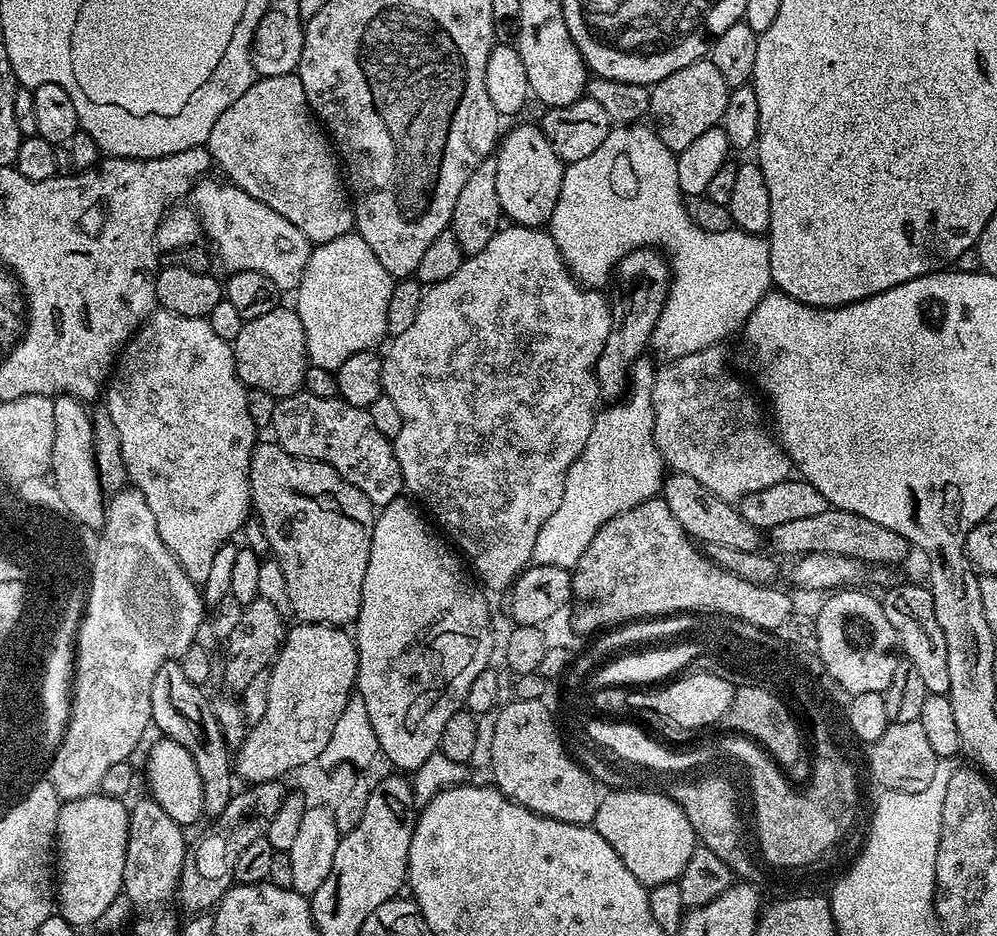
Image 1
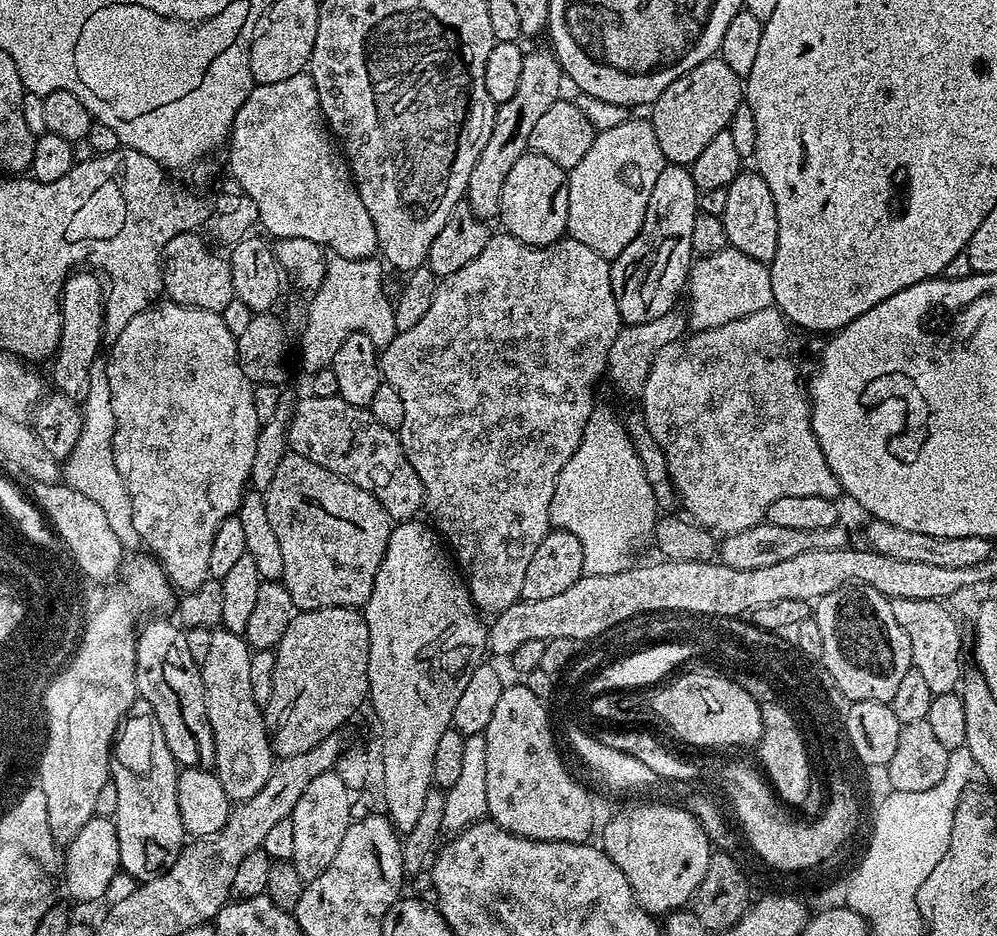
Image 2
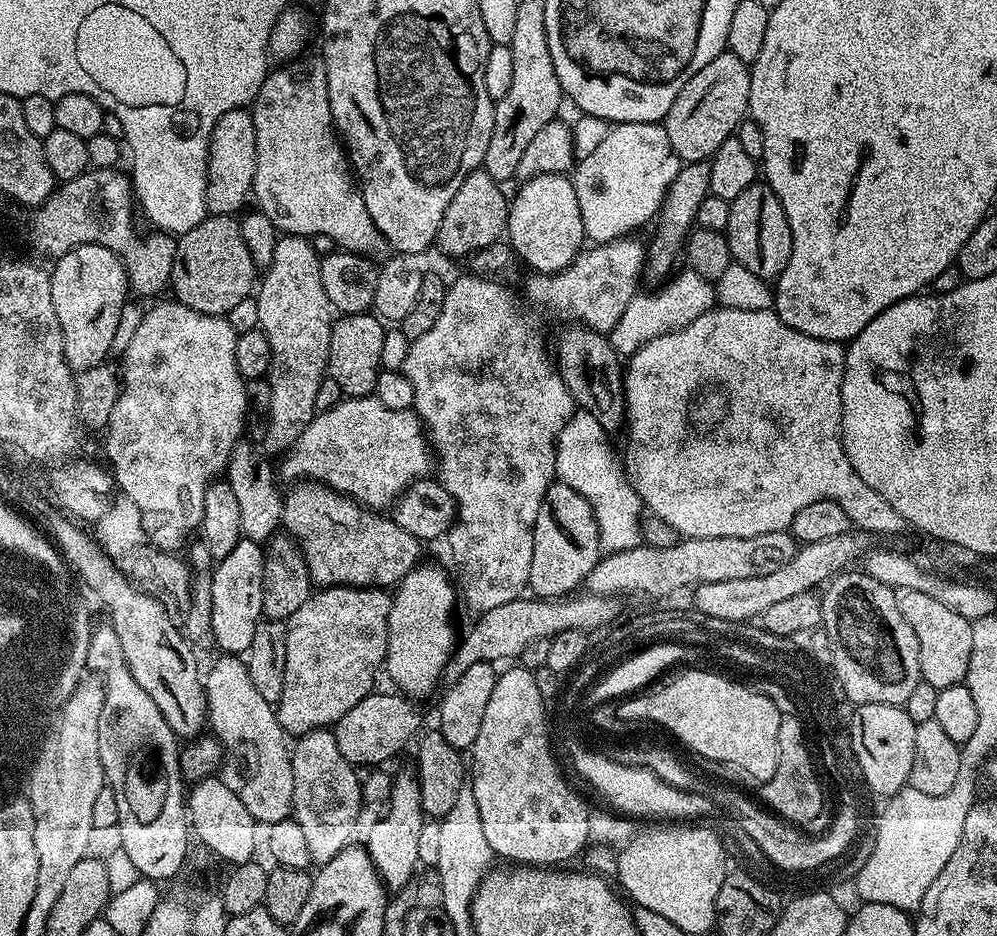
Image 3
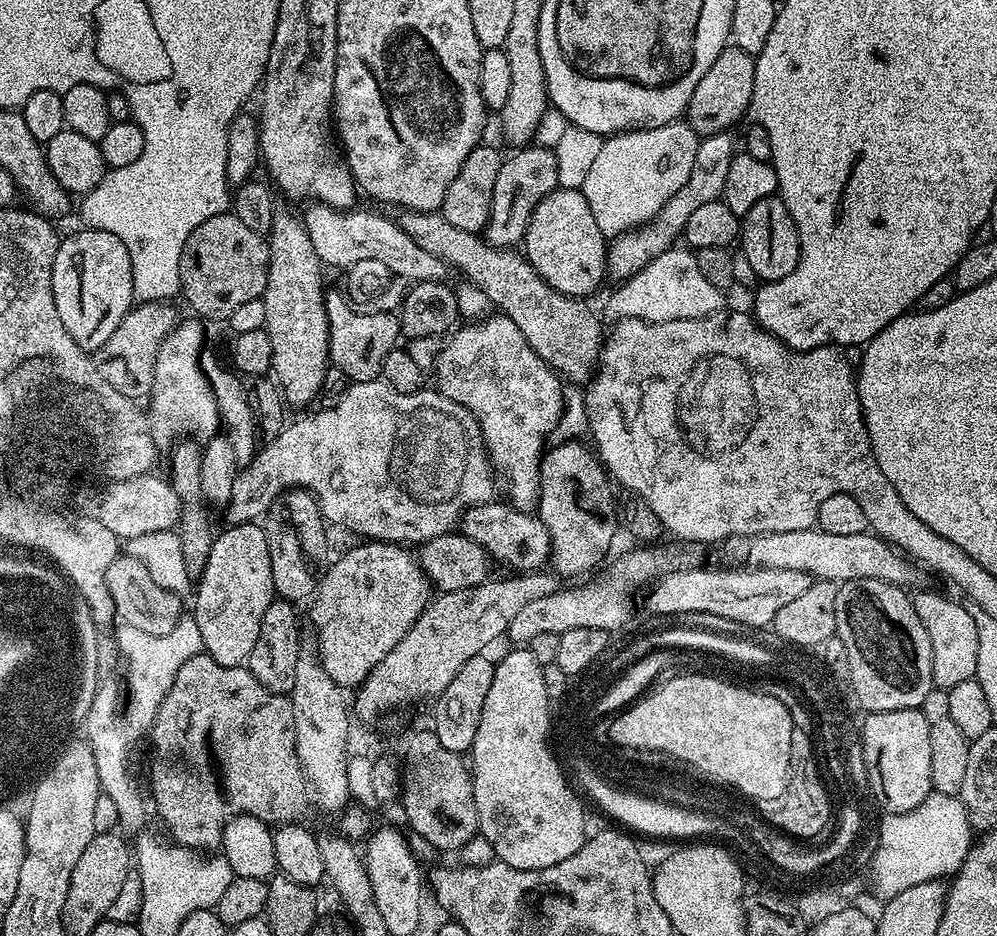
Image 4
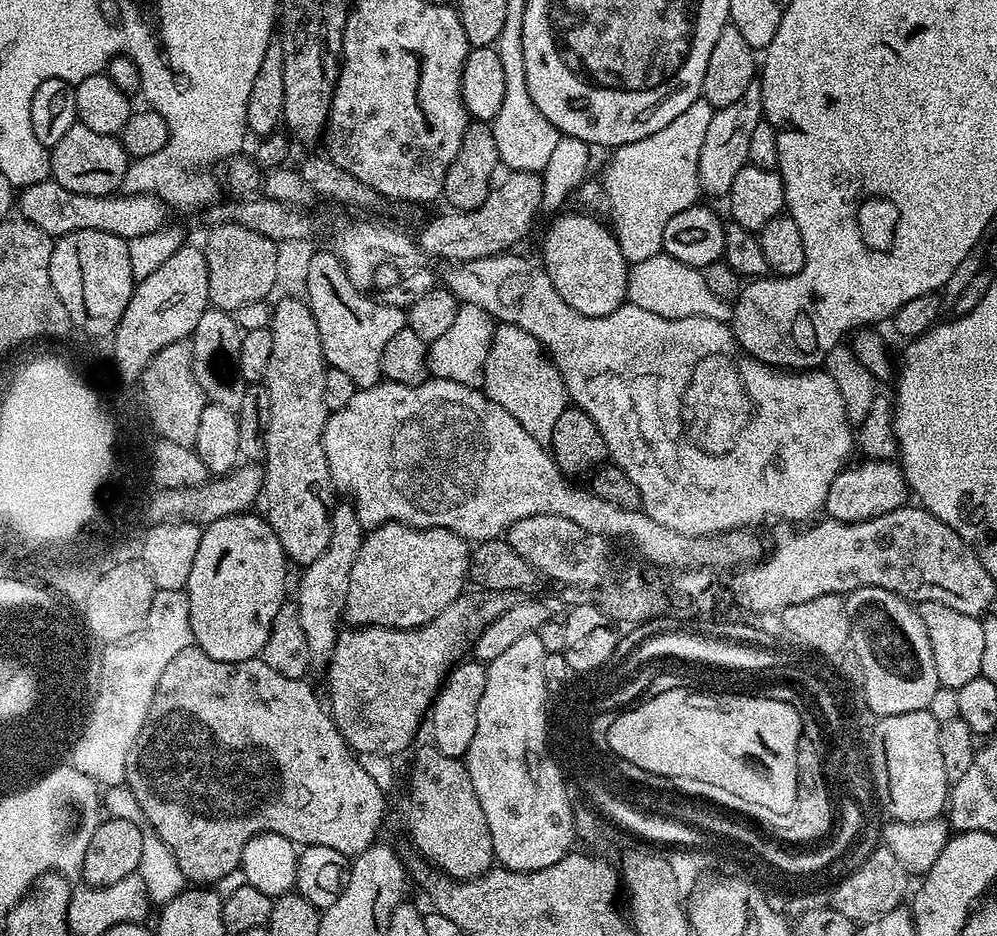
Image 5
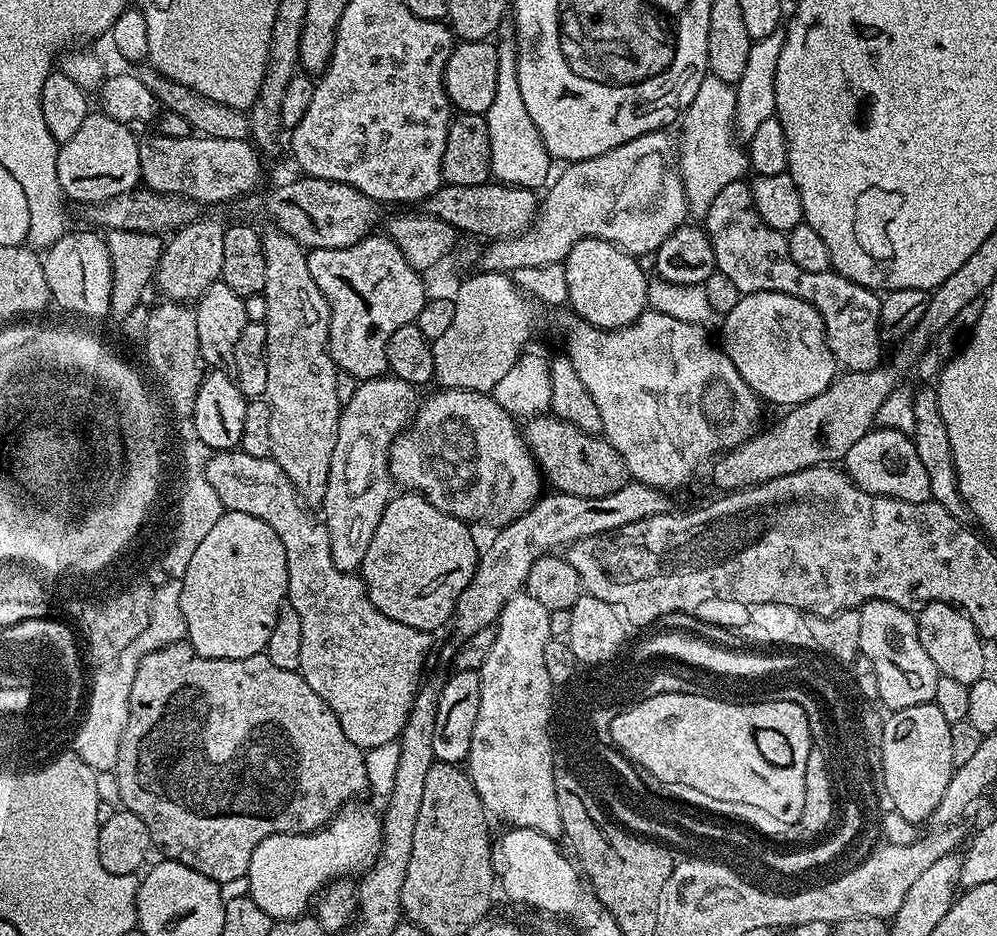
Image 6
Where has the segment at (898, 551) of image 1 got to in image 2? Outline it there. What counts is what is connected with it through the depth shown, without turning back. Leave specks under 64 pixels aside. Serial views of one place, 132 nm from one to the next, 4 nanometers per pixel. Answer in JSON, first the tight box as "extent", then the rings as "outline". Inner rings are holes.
{"extent":[719,522,849,570],"outline":[[[761,522],[741,532],[729,532],[719,541],[719,563],[730,566],[734,570],[758,570],[761,566],[774,566],[778,562],[786,562],[798,554],[806,554],[806,550],[838,550],[849,547],[848,532],[843,523],[836,523],[822,530],[789,530],[786,526],[774,526]]]}

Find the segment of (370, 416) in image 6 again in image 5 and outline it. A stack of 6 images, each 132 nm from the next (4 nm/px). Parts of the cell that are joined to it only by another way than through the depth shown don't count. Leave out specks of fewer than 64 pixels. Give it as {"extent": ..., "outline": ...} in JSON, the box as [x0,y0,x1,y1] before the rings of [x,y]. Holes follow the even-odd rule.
{"extent":[294,502,366,665],"outline":[[[344,502],[331,509],[332,529],[330,542],[322,554],[318,554],[315,562],[307,565],[300,576],[300,585],[296,588],[294,603],[298,610],[298,622],[302,624],[302,634],[306,636],[308,659],[313,665],[327,665],[328,655],[336,645],[336,637],[341,629],[344,616],[346,590],[350,584],[350,566],[354,566],[354,558],[358,558],[360,547],[366,532],[360,519],[356,517],[356,509],[351,503]]]}

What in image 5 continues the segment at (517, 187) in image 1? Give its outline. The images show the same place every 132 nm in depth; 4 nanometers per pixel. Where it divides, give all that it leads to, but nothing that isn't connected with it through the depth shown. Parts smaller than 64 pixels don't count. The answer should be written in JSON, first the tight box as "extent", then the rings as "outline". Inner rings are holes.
{"extent":[544,212,628,316],"outline":[[[568,212],[560,216],[548,228],[544,236],[544,273],[554,282],[554,290],[578,314],[583,316],[605,316],[618,310],[628,295],[628,260],[622,254],[616,237],[607,223],[599,224],[592,216],[580,212]]]}

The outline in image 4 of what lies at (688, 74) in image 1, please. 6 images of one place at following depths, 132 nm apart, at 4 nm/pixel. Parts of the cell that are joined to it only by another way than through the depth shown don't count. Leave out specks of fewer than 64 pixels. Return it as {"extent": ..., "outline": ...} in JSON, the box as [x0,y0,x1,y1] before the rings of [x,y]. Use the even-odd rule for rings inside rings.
{"extent":[686,46,756,138],"outline":[[[725,46],[714,58],[714,66],[702,74],[702,82],[694,86],[694,94],[690,94],[690,102],[686,113],[686,123],[703,138],[719,132],[729,131],[751,109],[754,94],[754,70],[756,61],[746,50],[738,50],[734,46]]]}

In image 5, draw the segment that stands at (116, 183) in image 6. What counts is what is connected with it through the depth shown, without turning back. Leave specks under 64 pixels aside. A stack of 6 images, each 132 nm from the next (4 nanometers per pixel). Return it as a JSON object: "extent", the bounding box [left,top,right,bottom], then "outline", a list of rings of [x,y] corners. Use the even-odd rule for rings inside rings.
{"extent":[50,122,130,196],"outline":[[[79,122],[70,126],[66,135],[52,147],[50,159],[51,179],[66,186],[66,190],[74,190],[74,194],[91,196],[111,196],[119,193],[130,163],[129,154],[117,137],[97,134],[95,130],[90,130]]]}

